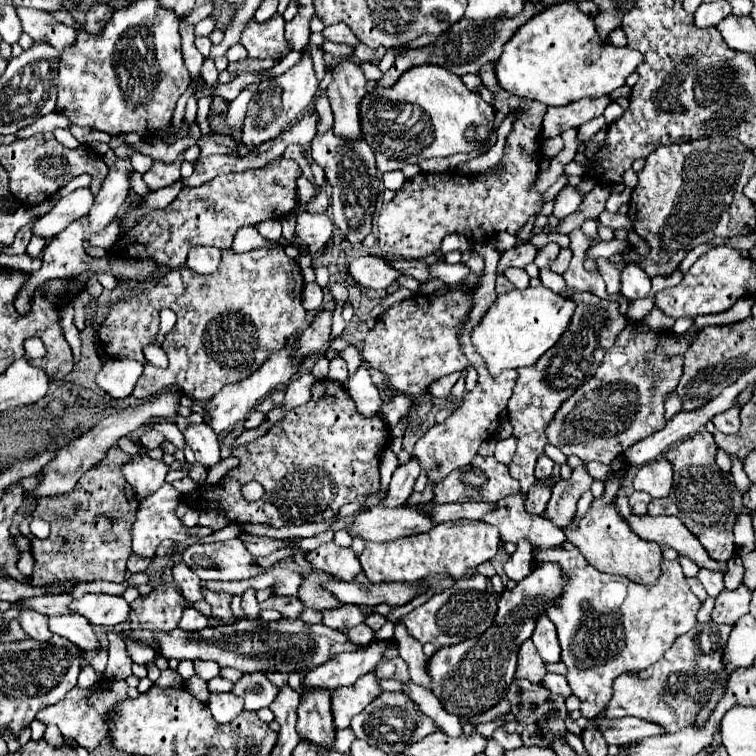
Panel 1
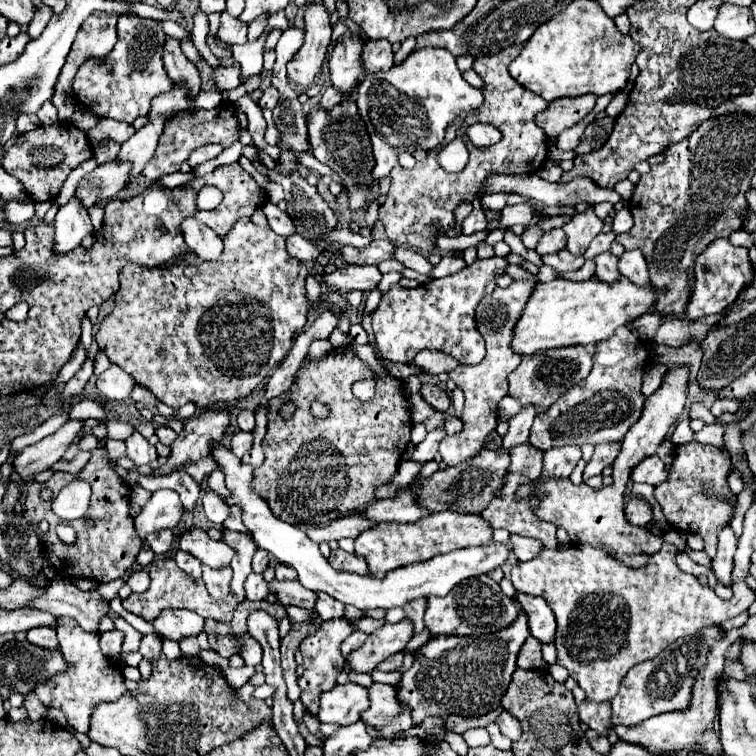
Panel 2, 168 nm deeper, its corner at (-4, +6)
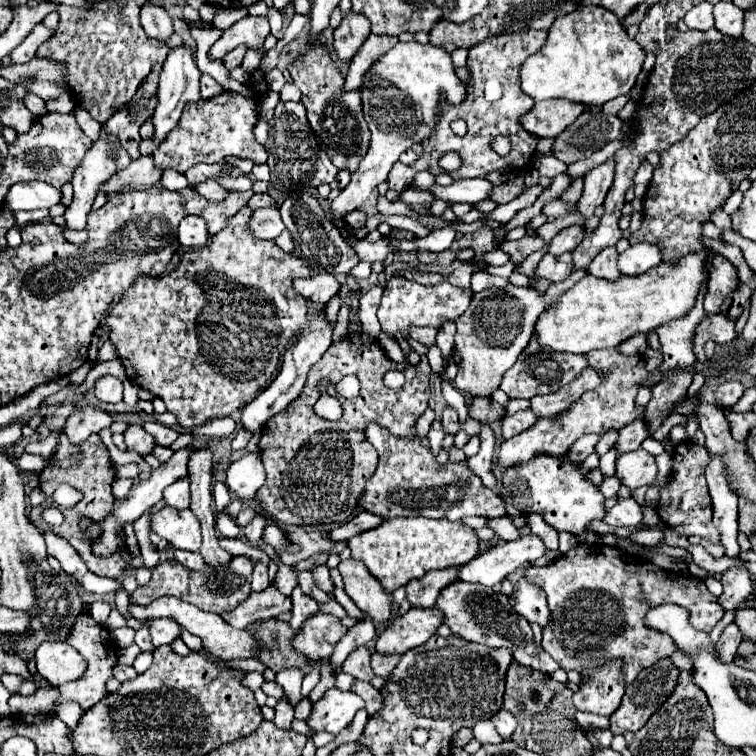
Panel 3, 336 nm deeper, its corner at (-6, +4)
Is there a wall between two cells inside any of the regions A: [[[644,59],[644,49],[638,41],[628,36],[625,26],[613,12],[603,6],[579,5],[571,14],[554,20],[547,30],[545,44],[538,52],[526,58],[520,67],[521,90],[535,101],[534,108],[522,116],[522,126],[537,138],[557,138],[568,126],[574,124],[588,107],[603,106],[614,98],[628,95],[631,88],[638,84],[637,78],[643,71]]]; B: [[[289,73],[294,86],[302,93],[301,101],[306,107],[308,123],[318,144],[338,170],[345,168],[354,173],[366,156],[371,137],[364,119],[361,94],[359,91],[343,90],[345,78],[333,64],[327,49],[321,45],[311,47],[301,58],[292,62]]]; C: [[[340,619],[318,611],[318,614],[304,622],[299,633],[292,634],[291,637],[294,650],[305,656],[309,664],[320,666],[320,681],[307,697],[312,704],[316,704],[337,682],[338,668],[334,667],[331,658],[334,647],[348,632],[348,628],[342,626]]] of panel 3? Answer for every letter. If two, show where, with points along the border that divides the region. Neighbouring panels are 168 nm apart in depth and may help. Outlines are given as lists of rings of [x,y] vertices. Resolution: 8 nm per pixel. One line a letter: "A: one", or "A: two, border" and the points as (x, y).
A: two, border (535, 102), (554, 97), (563, 97), (571, 101), (580, 102), (587, 107)
B: one
C: one

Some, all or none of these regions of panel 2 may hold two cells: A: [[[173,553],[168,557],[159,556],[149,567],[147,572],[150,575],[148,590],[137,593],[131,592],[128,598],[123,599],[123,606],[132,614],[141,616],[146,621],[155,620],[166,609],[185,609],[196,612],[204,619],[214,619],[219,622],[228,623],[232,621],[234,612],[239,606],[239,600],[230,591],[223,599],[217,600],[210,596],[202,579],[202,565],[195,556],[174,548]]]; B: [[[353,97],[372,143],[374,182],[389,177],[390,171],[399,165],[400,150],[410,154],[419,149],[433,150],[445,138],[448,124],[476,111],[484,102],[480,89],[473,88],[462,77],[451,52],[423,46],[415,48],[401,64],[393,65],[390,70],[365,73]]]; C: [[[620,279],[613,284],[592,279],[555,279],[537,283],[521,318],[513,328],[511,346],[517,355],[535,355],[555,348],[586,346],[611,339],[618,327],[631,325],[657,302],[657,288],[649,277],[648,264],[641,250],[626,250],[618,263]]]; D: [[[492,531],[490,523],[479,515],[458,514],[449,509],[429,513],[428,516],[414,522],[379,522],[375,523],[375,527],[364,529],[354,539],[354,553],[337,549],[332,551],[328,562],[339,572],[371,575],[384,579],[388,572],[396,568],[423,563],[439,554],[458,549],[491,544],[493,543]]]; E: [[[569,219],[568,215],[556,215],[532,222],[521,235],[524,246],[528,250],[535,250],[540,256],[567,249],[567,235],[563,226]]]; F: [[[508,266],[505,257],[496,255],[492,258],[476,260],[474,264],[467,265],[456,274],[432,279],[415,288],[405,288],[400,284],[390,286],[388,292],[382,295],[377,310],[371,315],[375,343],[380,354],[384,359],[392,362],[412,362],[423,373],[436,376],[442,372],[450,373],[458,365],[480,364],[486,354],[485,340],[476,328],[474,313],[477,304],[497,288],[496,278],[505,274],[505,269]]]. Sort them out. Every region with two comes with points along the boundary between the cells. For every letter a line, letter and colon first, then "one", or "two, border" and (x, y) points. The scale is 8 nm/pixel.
A: two, border (172, 555), (172, 559), (193, 578), (201, 577)
B: one
C: two, border (621, 276), (625, 275), (638, 285), (650, 283)
D: two, border (354, 553), (360, 555), (365, 560), (371, 574)
E: two, border (562, 228), (556, 227), (548, 230), (537, 241), (535, 249)
F: two, border (412, 362), (422, 349), (435, 348), (450, 353), (460, 364)

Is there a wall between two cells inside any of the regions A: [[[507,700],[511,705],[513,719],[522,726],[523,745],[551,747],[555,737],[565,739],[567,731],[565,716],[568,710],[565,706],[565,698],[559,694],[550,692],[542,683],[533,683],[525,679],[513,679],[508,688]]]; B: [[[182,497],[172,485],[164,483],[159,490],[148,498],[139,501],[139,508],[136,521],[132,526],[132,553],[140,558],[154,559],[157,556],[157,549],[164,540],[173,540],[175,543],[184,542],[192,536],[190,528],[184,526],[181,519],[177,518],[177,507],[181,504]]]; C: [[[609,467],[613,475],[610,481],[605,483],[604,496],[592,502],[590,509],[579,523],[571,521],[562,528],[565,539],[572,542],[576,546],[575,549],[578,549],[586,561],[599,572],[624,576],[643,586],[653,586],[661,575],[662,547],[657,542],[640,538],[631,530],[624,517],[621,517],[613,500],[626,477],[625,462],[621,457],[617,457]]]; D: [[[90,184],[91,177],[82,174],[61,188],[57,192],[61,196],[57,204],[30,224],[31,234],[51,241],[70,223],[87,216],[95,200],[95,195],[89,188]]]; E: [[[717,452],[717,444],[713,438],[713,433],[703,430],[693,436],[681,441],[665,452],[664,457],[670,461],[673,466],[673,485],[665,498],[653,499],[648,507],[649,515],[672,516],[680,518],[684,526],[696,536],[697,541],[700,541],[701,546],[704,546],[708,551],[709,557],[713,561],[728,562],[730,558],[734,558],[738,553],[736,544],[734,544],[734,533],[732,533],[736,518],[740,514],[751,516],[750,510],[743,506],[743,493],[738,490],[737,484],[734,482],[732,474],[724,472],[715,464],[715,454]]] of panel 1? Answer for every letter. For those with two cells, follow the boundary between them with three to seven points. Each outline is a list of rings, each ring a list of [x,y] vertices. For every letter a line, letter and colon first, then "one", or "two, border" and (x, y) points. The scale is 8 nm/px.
A: one
B: one
C: one
D: two, border (88, 187), (73, 189), (61, 197)
E: one

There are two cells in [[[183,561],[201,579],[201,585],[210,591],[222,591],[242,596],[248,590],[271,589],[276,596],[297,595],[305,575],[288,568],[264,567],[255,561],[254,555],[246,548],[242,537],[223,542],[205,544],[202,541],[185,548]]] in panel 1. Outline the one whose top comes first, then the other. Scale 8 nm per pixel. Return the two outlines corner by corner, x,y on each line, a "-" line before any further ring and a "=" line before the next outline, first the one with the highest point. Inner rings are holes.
242,537
209,544
200,541
186,547
182,557
201,581
241,581
271,569
255,561
=
273,566
268,573
241,581
201,581
201,585
210,591
222,591
242,596
248,590
271,589
276,596
297,595
305,575
288,568

